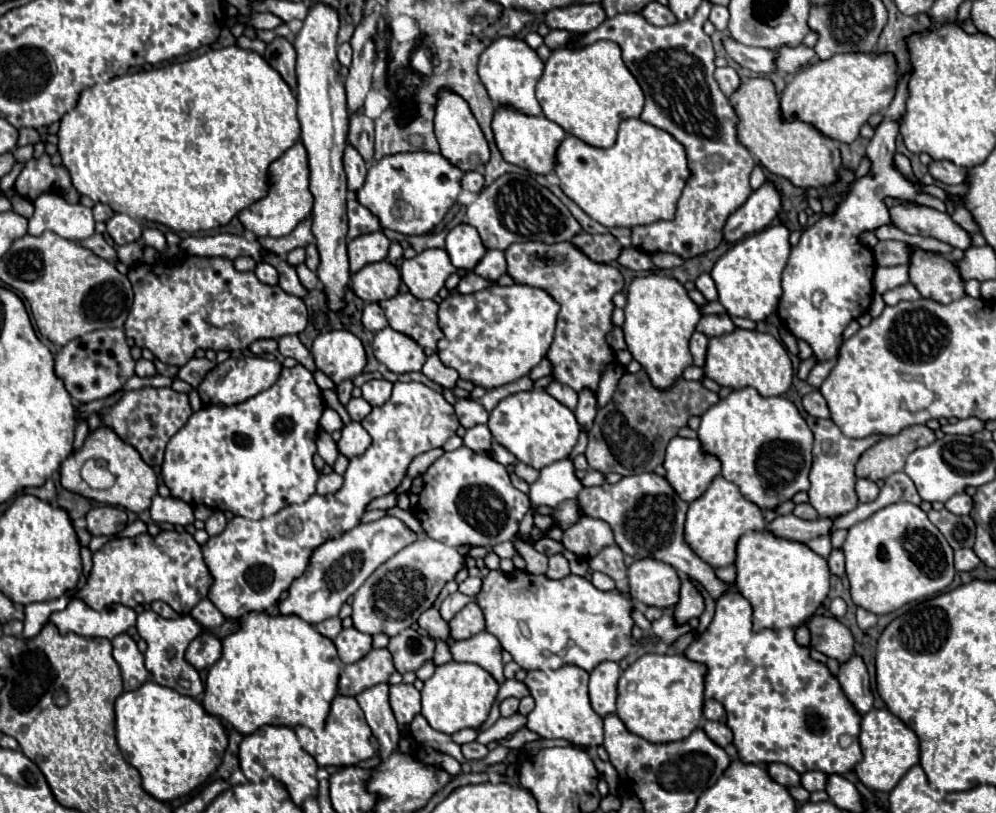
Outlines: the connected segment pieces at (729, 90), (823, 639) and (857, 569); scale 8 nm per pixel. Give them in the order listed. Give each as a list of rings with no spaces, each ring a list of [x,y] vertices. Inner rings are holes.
[[[717,68],[715,70],[715,80],[717,80],[717,84],[719,84],[719,88],[723,90],[723,94],[729,98],[729,96],[733,96],[735,92],[737,92],[737,86],[741,84],[741,80],[739,80],[739,76],[737,76],[737,72],[733,70],[733,68]]]
[[[811,616],[807,618],[807,626],[811,632],[811,648],[837,662],[849,660],[853,654],[853,636],[845,624],[833,616]]]
[[[895,502],[849,528],[843,544],[851,598],[873,614],[889,614],[903,604],[941,592],[953,582],[953,548],[927,514],[911,502]]]

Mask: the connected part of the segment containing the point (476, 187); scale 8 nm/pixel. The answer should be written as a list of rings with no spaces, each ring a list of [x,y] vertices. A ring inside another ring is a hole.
[[[467,172],[465,176],[463,176],[463,180],[461,180],[461,186],[463,186],[463,190],[469,190],[469,192],[481,192],[483,190],[483,176],[479,174],[479,172]]]

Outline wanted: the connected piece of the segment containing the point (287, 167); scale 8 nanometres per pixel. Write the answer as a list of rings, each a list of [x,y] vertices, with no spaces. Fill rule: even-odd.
[[[301,142],[291,146],[279,160],[269,168],[269,194],[255,204],[241,210],[241,224],[255,236],[287,236],[301,220],[305,220],[313,210],[313,194],[309,192],[309,164],[307,150]]]

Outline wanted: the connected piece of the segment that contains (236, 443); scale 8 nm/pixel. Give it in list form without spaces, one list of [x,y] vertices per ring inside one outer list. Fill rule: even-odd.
[[[301,364],[283,368],[279,380],[265,392],[231,408],[203,406],[195,412],[165,448],[165,460],[161,466],[163,482],[171,490],[173,498],[179,498],[189,506],[205,504],[213,510],[231,512],[251,520],[267,518],[291,504],[301,504],[315,494],[319,478],[313,466],[313,454],[317,452],[315,440],[323,410],[325,402],[313,374]]]

